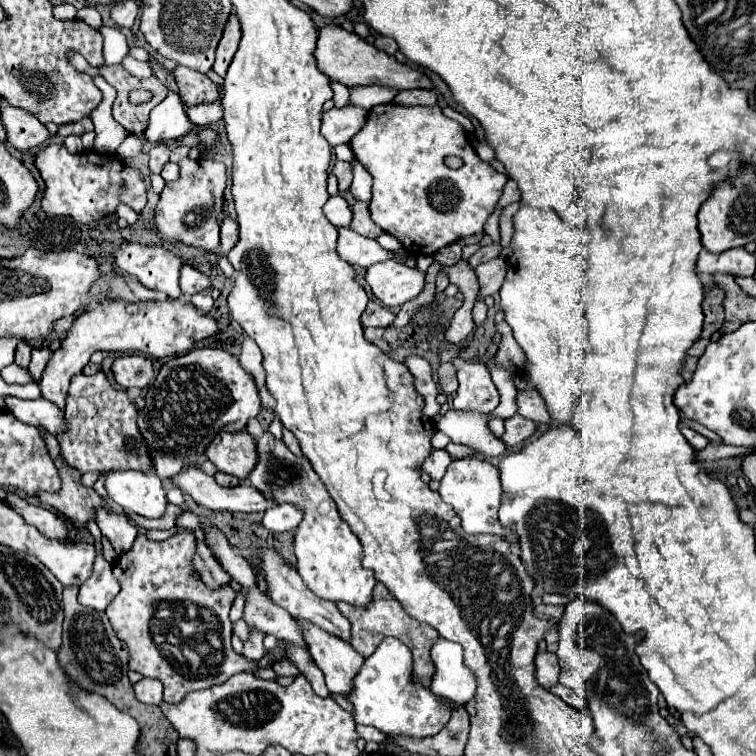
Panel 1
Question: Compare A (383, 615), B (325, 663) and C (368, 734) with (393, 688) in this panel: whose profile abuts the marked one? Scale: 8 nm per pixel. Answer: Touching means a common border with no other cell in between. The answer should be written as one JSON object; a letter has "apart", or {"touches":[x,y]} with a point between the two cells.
{"A":{"touches":[411,655]},"B":{"touches":[354,676]},"C":{"touches":[373,726]}}

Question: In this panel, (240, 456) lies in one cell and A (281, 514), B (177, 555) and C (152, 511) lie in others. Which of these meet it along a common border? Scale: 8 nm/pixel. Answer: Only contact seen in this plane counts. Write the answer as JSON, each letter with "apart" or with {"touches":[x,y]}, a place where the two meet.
{"A":"apart","B":"apart","C":"apart"}

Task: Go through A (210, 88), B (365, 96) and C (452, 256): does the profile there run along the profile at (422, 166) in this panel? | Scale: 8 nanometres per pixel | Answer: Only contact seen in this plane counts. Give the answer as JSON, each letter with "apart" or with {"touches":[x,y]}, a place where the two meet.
{"A":"apart","B":{"touches":[379,104]},"C":{"touches":[445,246]}}

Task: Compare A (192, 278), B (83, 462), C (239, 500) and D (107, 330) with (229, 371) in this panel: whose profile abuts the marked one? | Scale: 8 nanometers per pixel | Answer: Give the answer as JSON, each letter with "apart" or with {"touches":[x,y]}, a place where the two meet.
{"A":"apart","B":{"touches":[145,441]},"C":{"touches":[184,469]},"D":{"touches":[184,353]}}

